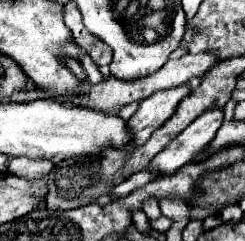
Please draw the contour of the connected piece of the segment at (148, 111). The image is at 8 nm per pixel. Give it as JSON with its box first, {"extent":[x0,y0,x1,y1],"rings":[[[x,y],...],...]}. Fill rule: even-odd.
{"extent":[128,84,192,144],"rings":[[[186,84],[180,88],[156,92],[150,98],[140,102],[136,114],[128,122],[132,126],[132,134],[136,134],[136,138],[140,138],[140,144],[146,144],[150,134],[160,130],[172,118],[172,114],[176,112],[176,106],[186,96],[190,96],[190,92],[192,92],[192,88]]]}

